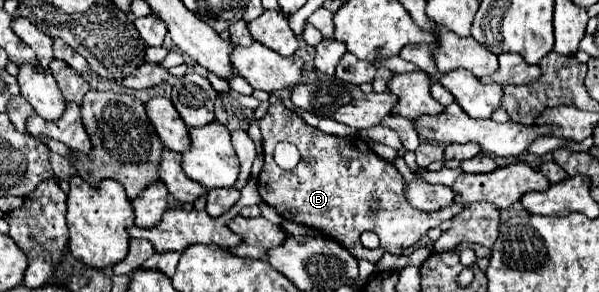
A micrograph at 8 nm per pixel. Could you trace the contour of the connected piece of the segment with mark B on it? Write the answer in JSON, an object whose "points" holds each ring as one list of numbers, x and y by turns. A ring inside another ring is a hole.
{"points":[[283,103,271,105,265,117,259,121,259,127,265,147,265,167,259,175,261,199,275,207,285,219,307,225,309,229,335,239,357,259,367,259,371,263,379,259,375,249,365,249,361,245,359,235,363,231,375,231,379,235,379,251,401,255,401,249,415,245,429,229,439,227,443,221,449,221,463,211,463,205,457,203,435,213,417,211,405,199,405,181,393,167,393,163,379,159,371,151,371,147,363,143,361,137,327,135,307,125],[279,141,289,141,297,145,301,153,299,165,291,171,281,169,273,161,273,149],[373,203,379,203,377,211,371,209]]}

